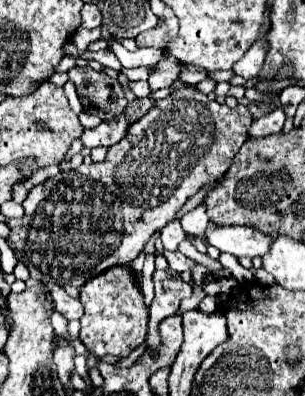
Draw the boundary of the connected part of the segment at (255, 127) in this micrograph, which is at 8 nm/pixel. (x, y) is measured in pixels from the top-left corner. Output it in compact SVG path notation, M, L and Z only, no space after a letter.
M278 107L274 113L254 119L254 123L248 129L248 137L250 139L260 139L260 137L268 137L268 135L274 135L274 133L280 133L282 125L284 125L284 119L286 119L284 109Z

